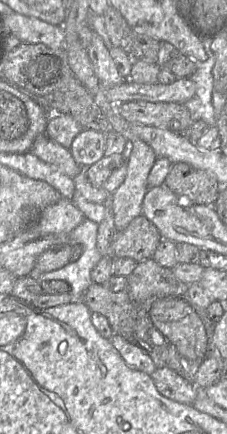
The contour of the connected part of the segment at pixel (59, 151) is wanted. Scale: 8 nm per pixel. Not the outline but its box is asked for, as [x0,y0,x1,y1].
[30,134,83,178]

